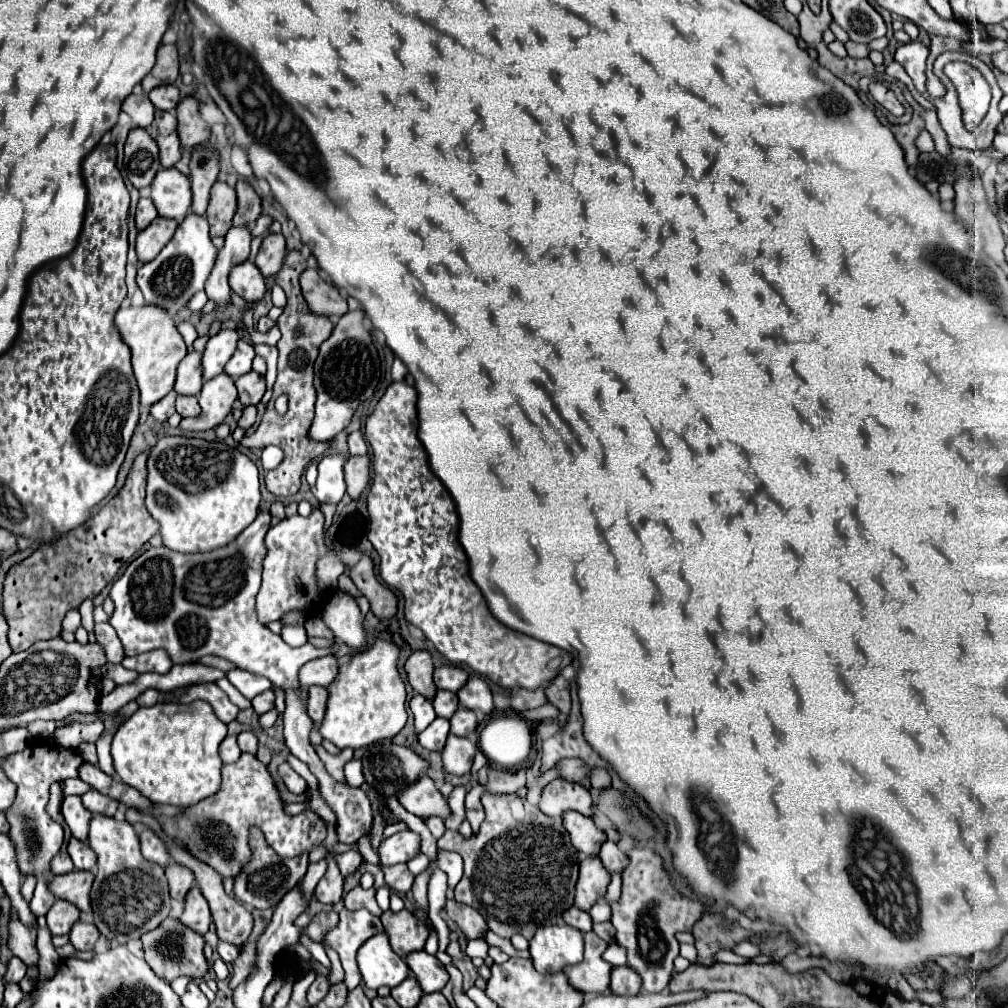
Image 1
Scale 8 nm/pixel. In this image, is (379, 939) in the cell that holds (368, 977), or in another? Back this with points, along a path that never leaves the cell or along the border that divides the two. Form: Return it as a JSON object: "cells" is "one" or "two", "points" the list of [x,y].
{"cells":"one","points":[[368,949]]}

